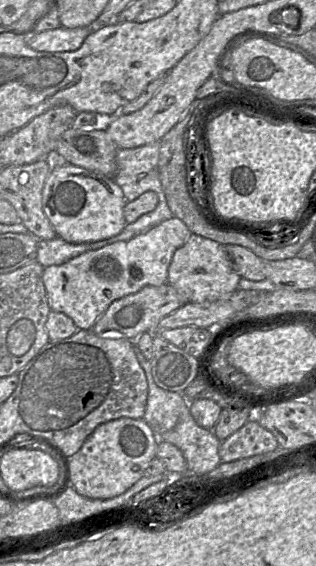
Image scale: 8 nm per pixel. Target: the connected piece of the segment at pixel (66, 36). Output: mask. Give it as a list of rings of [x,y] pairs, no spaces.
[[[60,27],[29,36],[28,45],[38,52],[75,51],[81,47],[91,31],[92,27],[73,29]]]

